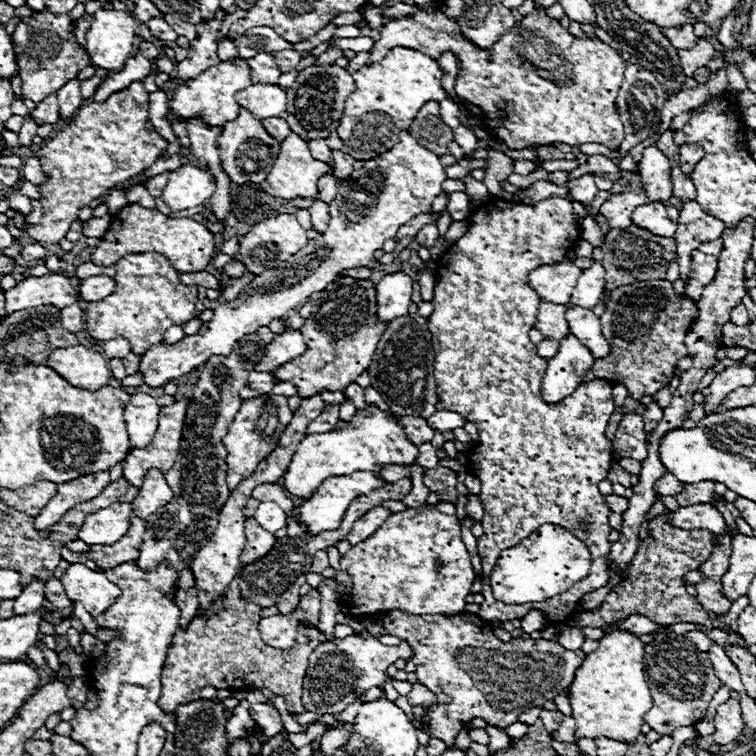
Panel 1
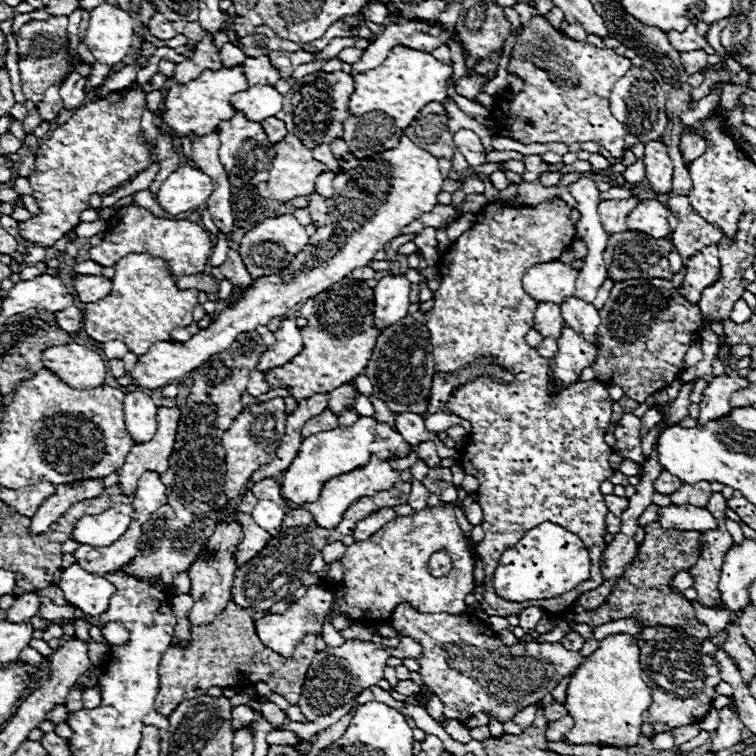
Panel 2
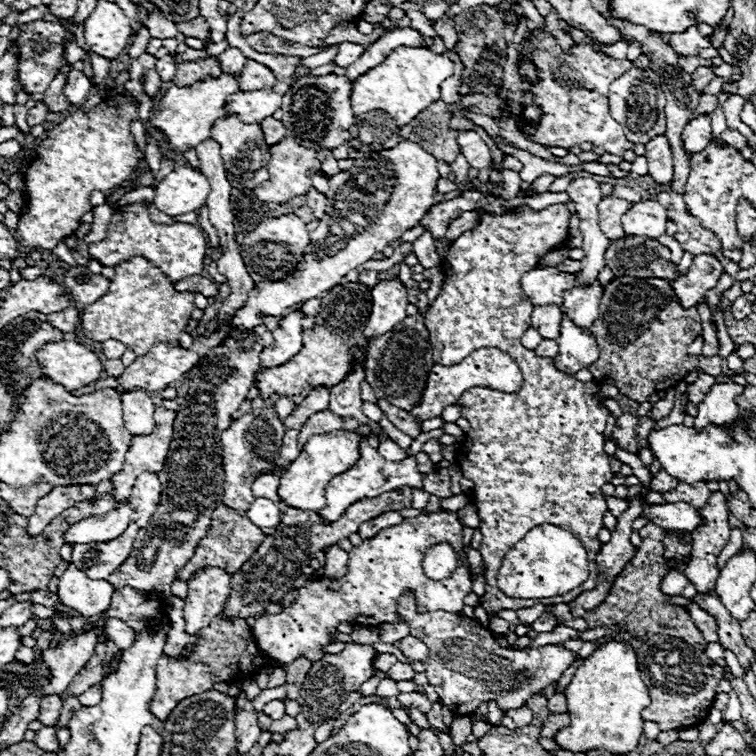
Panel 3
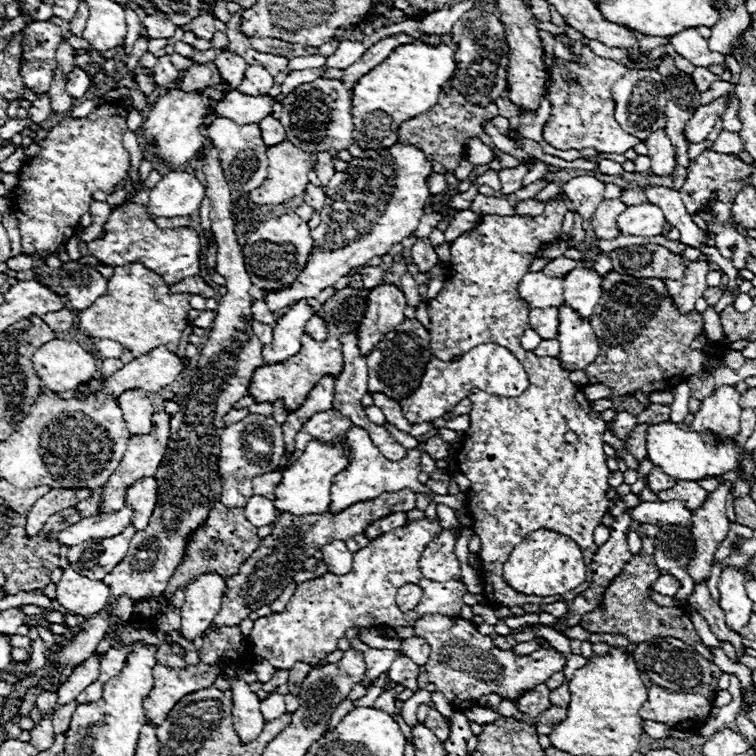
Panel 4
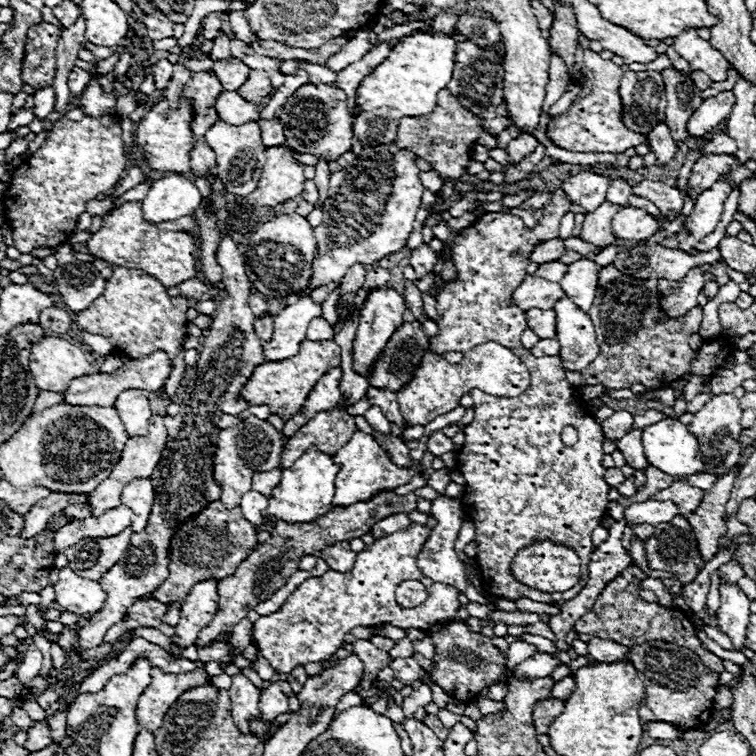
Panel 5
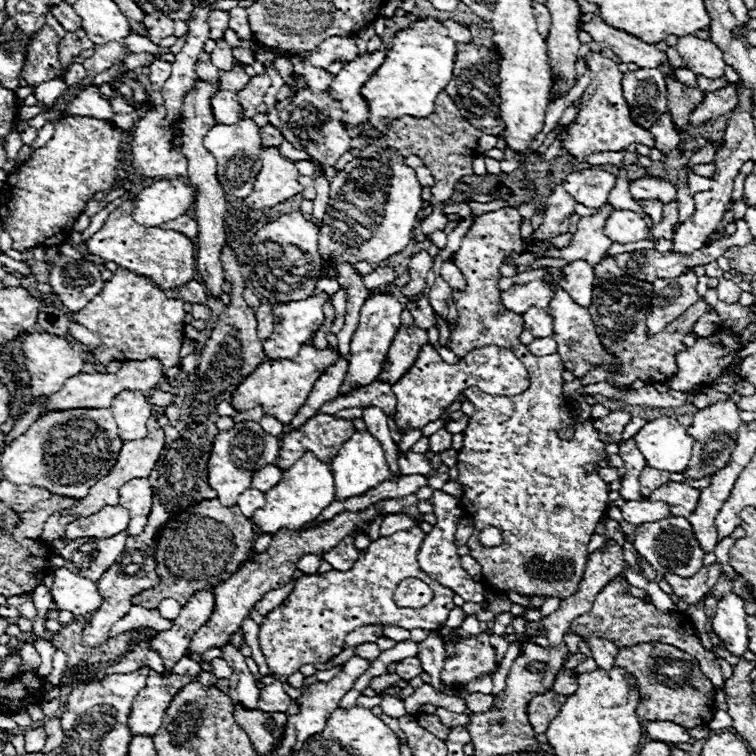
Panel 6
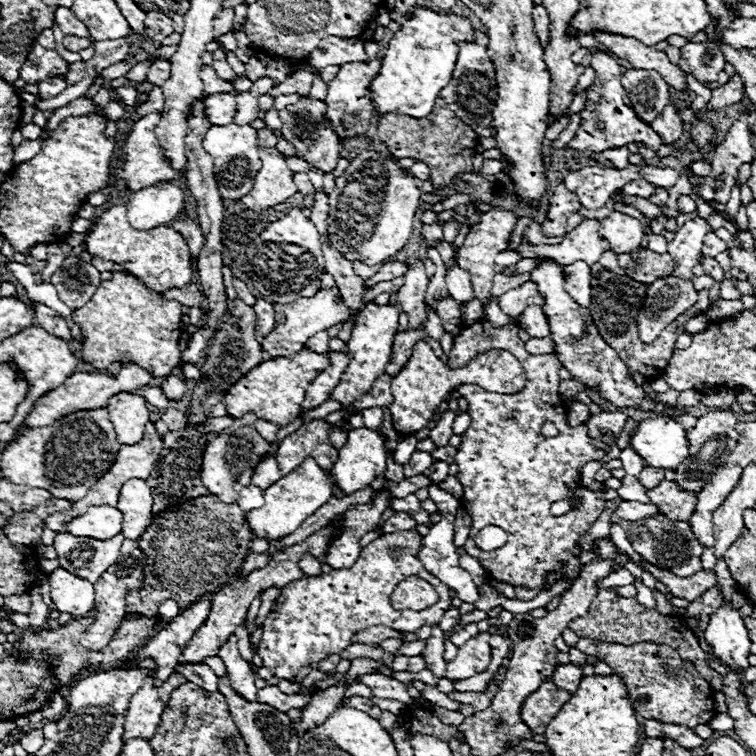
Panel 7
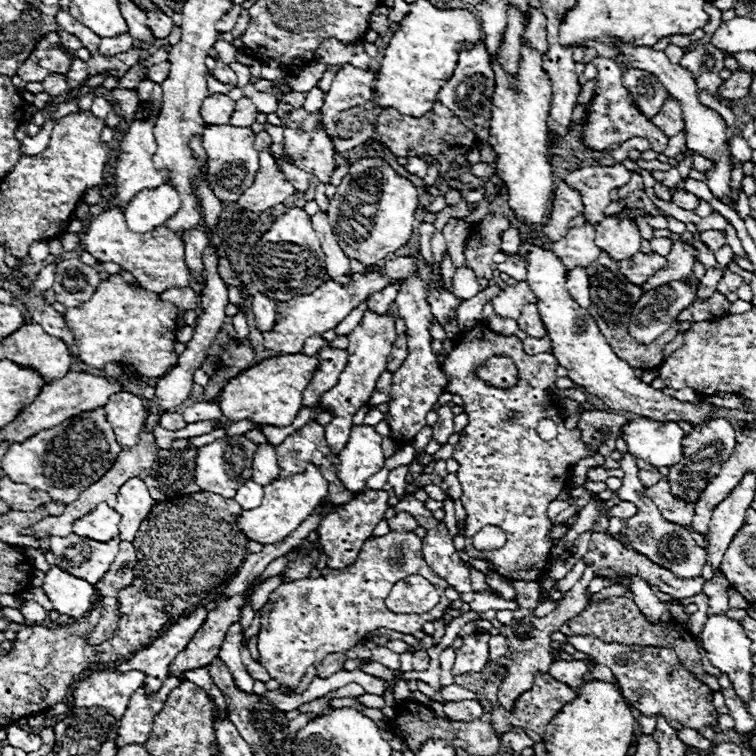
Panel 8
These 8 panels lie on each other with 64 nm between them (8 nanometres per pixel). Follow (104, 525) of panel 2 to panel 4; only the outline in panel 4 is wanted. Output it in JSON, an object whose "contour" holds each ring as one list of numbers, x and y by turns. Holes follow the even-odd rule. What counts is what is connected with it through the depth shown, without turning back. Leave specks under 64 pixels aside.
{"contour":[[122,506,120,510,110,512,110,514,98,514,92,518,82,518,76,524,64,528,58,534,58,542,62,546,72,546,72,544,80,544,80,542,90,540,90,538,116,536,126,526,130,526,130,516,132,516,132,508]]}

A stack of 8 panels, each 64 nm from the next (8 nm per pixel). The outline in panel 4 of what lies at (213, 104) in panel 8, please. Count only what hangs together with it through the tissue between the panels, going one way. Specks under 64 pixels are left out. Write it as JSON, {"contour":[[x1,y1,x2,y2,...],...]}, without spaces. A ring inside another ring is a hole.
{"contour":[[230,90,220,104,216,104,216,112,222,118,228,118,236,124,252,124,260,122,272,112,272,96,244,96,236,90]]}

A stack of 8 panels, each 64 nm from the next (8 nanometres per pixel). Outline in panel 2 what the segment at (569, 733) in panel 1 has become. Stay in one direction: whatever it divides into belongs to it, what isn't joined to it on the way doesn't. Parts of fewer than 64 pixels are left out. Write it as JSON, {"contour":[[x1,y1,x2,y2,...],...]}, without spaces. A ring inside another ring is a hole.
{"contour":[[562,716,560,720,556,720,556,722,548,722,546,724,546,740,552,740,552,742,560,742,562,740,562,736,570,730,574,726,574,720,572,720,572,716]]}

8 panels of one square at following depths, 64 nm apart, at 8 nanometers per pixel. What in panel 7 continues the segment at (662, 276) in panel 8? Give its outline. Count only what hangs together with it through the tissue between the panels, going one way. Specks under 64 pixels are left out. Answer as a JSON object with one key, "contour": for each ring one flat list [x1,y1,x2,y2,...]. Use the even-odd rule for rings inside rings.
{"contour":[[696,218,696,220,688,220,678,232,676,238,672,242,668,242,668,254,674,258,676,268,672,270,670,276,674,278,682,278,682,280,692,280,696,290,702,288,711,288,715,280,710,276,694,276,692,268,698,264,700,260,700,252,702,252,702,240,704,234,710,228,706,226,704,218]]}

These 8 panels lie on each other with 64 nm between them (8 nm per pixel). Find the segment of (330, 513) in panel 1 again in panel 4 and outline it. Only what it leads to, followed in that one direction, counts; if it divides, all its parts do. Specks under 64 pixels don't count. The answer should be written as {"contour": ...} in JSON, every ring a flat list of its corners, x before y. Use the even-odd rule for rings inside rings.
{"contour":[[352,426,348,430,348,444,344,448,344,454,348,458,348,468,344,468,344,472,340,472,340,476,336,476,334,484,332,484,332,496,330,496,330,512,342,512,344,508,356,504,356,502,364,502,364,500,372,500,376,496,380,496,382,492,398,492,402,488,410,488,416,494,426,494,432,502,446,504,454,510,461,510,466,506,466,494,459,492,457,495,441,496,434,494,432,490,428,490,426,484,422,484,418,480,420,474,420,456,424,452,424,442,418,444,418,448,410,450,408,456,404,460,392,462,388,458,384,458,380,454,380,450,374,446,372,438,368,436,366,430]]}

